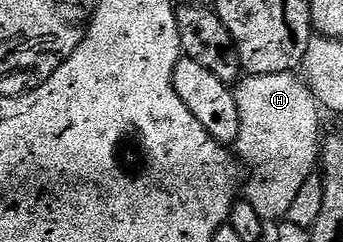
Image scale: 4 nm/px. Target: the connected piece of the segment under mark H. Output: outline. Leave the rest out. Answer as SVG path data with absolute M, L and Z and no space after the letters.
M294 72L288 74L255 74L253 76L246 76L233 87L233 92L234 99L238 105L238 111L240 112L240 132L238 133L238 140L236 143L236 154L240 159L241 165L245 167L245 169L246 166L250 169L250 183L248 183L247 186L245 183L244 198L245 201L252 204L252 208L256 208L256 212L260 212L263 222L274 224L287 217L289 208L292 207L292 202L296 199L296 196L299 195L301 188L309 181L315 173L316 167L319 165L320 134L318 138L318 112L320 113L320 105L317 99L314 98L313 93L310 91L305 81Z

